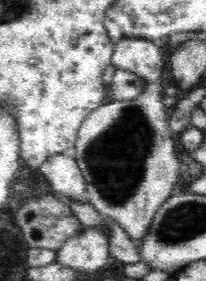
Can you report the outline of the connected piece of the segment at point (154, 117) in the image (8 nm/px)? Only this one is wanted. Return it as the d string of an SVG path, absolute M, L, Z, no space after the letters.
M122 38L120 42L116 42L111 58L112 66L141 76L147 85L131 101L109 100L88 114L79 128L77 141L72 151L87 182L85 192L88 194L88 202L93 204L94 209L106 219L122 226L137 248L140 248L142 240L148 236L148 230L160 206L171 197L174 184L180 177L179 155L174 148L173 131L168 124L170 112L162 102L164 96L162 95L162 70L164 70L166 56L162 45L151 40Z

